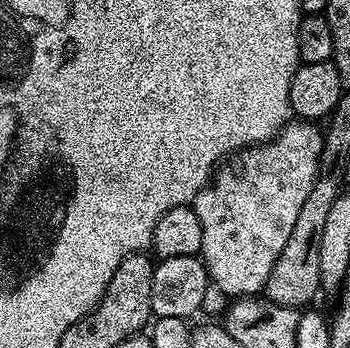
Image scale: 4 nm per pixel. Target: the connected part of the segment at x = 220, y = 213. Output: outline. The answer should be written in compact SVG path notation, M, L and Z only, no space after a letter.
M293 120L272 140L231 154L213 172L212 180L196 197L194 208L198 223L202 223L199 256L208 269L209 282L229 299L251 297L263 290L278 255L282 255L282 247L286 247L286 239L290 239L290 231L294 231L302 203L306 203L306 195L310 195L310 187L314 187L323 143L324 135L319 124Z

